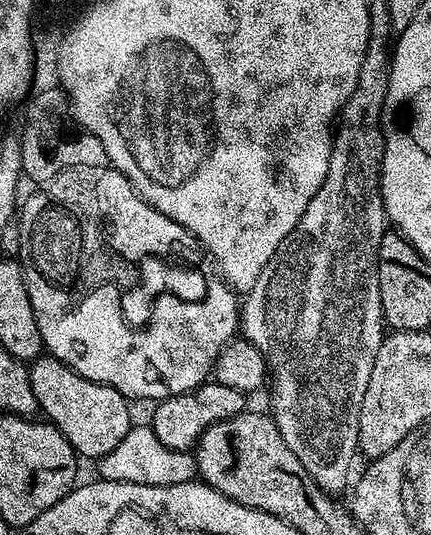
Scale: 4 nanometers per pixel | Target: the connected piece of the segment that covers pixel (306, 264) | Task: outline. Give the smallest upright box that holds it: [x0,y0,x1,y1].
[241,34,390,496]

